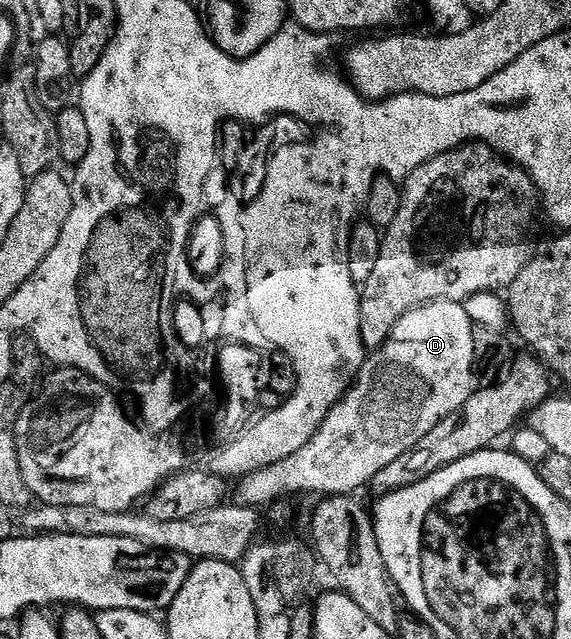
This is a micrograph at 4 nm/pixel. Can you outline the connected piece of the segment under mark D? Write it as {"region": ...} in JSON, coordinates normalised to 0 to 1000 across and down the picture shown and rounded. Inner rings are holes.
{"region":[[[750,473],[744,479],[729,479],[718,488],[711,488],[711,495],[704,495],[704,501],[697,501],[697,507],[688,513],[685,523],[680,524],[678,535],[665,546],[650,549],[639,559],[637,574],[623,585],[616,603],[609,606],[608,613],[595,624],[595,631],[574,646],[571,657],[541,684],[546,687],[541,692],[529,693],[513,710],[499,709],[485,720],[483,726],[473,726],[471,731],[459,732],[455,737],[438,739],[412,756],[412,790],[443,795],[457,795],[455,792],[469,790],[469,793],[475,793],[478,789],[483,789],[475,789],[475,786],[483,786],[489,779],[504,779],[510,773],[553,773],[552,776],[606,773],[616,776],[630,770],[623,767],[634,765],[636,761],[643,762],[650,756],[651,748],[662,745],[662,739],[669,739],[669,732],[676,732],[676,726],[690,726],[690,720],[697,720],[697,714],[718,707],[725,701],[725,695],[732,695],[732,689],[739,689],[739,682],[746,682],[746,676],[753,676],[753,670],[760,670],[760,664],[781,657],[781,651],[802,645],[816,632],[816,626],[823,626],[823,620],[837,604],[834,565],[830,563],[830,520],[827,513],[828,507],[823,495],[816,495],[811,477],[804,473]]]}

